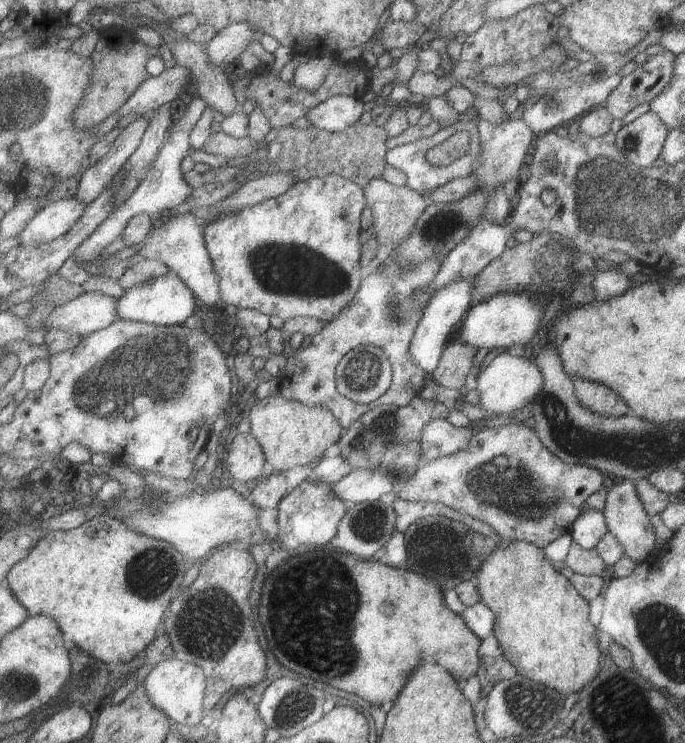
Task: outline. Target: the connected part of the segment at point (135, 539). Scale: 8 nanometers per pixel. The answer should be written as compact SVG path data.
M97 515L91 522L87 522L79 528L70 531L51 531L47 536L44 536L27 558L20 560L13 566L8 574L6 584L27 607L31 615L52 616L59 623L63 634L65 634L65 638L68 636L75 645L80 646L83 650L95 655L99 660L106 662L110 666L114 666L131 662L131 660L144 655L144 650L158 637L157 628L163 622L163 616L166 616L170 604L181 592L179 588L185 582L187 566L191 566L191 561L174 544L163 539L158 539L157 537L146 535L141 530L136 531L121 518L115 519L109 515Z

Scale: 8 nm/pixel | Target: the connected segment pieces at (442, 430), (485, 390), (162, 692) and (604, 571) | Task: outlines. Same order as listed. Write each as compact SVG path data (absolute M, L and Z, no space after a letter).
M446 419L431 420L420 440L424 460L432 461L466 449L471 437L473 434L467 427L457 427Z
M500 350L492 353L483 364L477 374L476 384L481 410L509 416L509 412L523 408L536 397L542 386L542 376L534 357L515 357Z
M174 656L150 668L142 682L154 705L166 712L173 722L193 726L205 718L207 677L200 666L189 664Z
M575 541L571 542L563 564L578 575L608 577L608 568L596 548L584 549Z

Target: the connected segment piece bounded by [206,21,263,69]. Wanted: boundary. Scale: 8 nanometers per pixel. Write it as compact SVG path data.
M241 21L219 31L206 50L212 63L223 69L225 64L236 63L262 35L250 22Z

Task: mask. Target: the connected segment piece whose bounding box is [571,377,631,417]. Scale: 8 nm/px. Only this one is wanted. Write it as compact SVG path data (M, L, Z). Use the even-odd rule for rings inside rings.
M571 377L574 393L585 409L605 417L618 417L631 414L627 403L607 386L589 379Z

